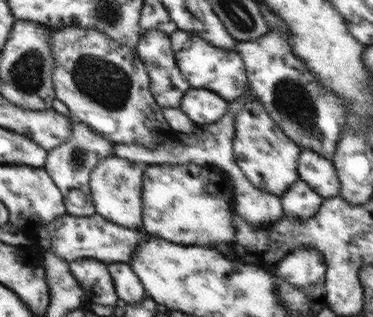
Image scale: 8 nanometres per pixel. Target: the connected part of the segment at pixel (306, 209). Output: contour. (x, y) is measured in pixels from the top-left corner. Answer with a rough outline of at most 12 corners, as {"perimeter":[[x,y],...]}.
{"perimeter":[[298,180],[280,197],[285,216],[313,218],[324,203]]}

